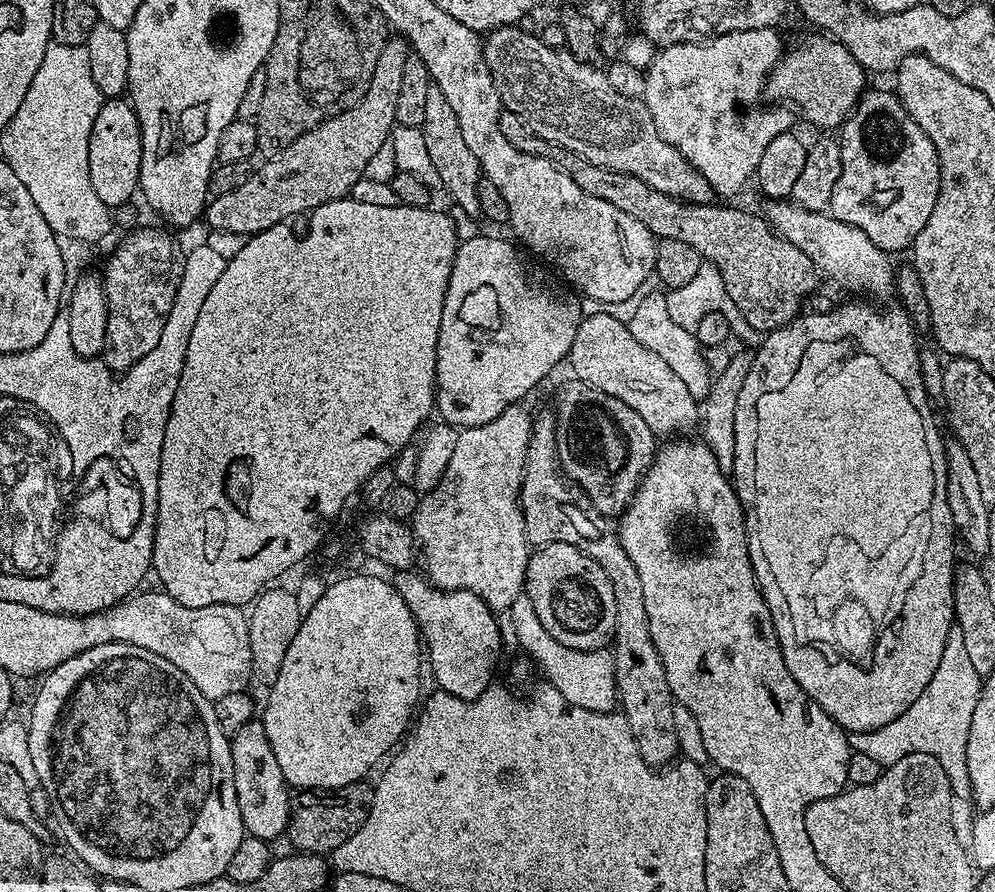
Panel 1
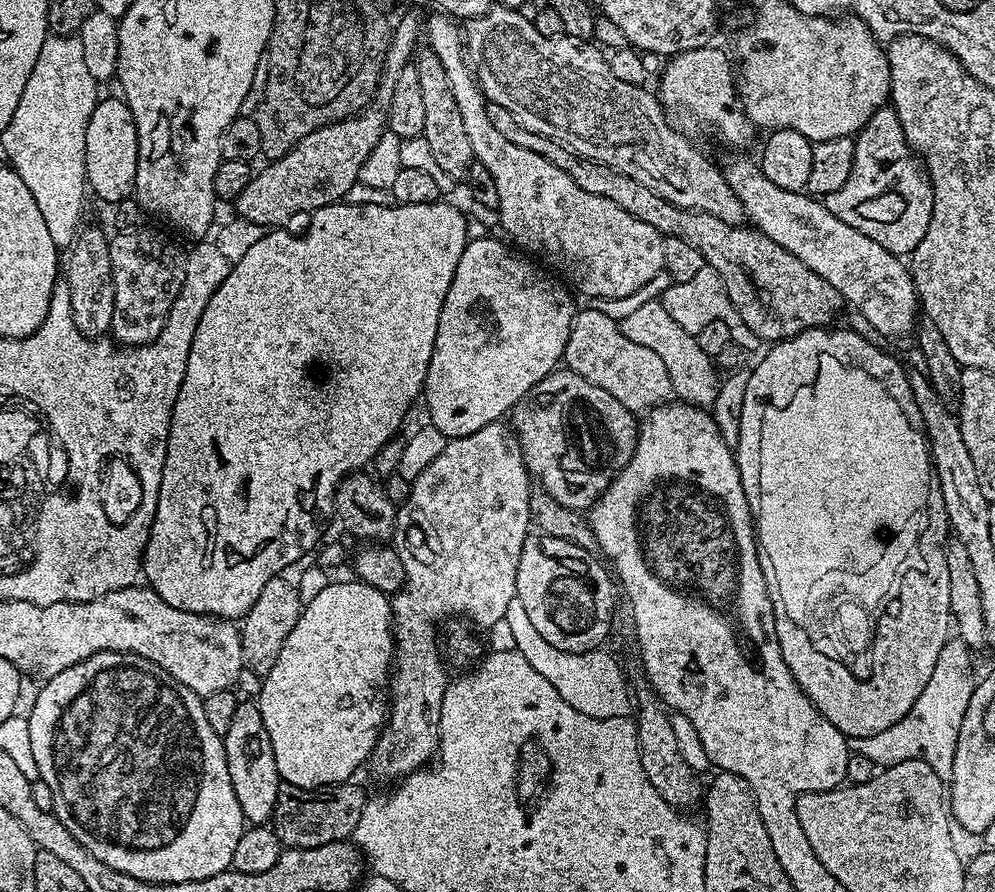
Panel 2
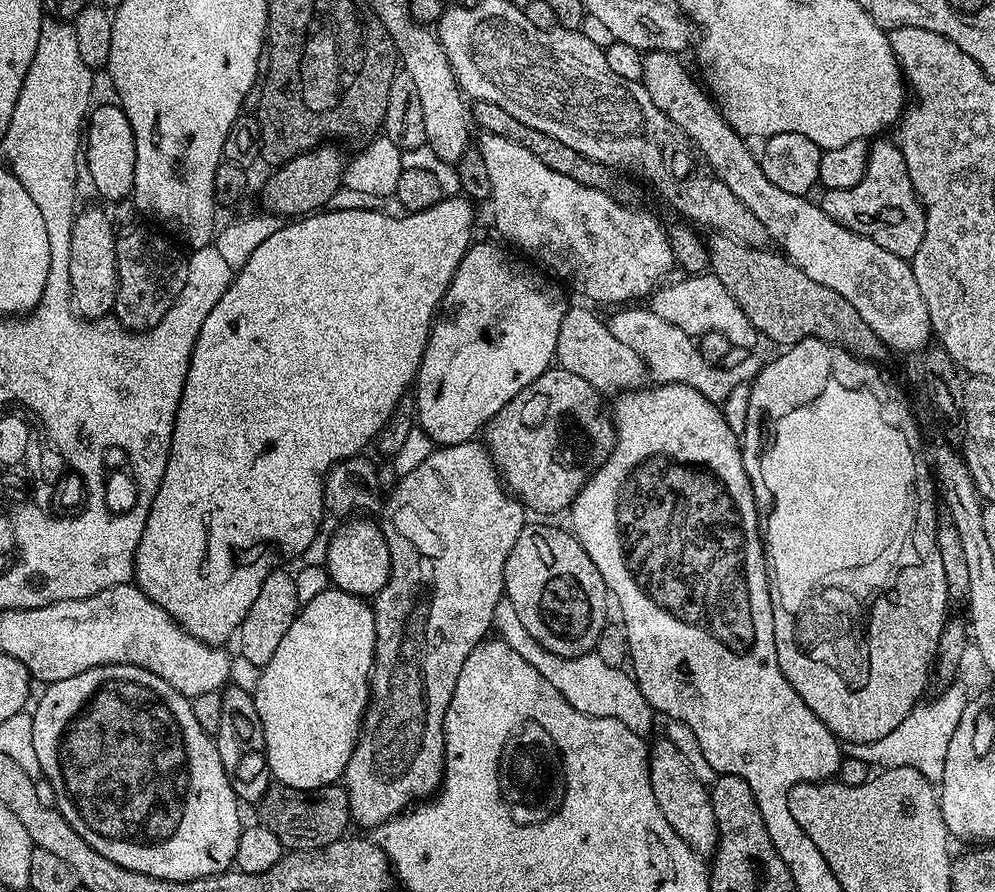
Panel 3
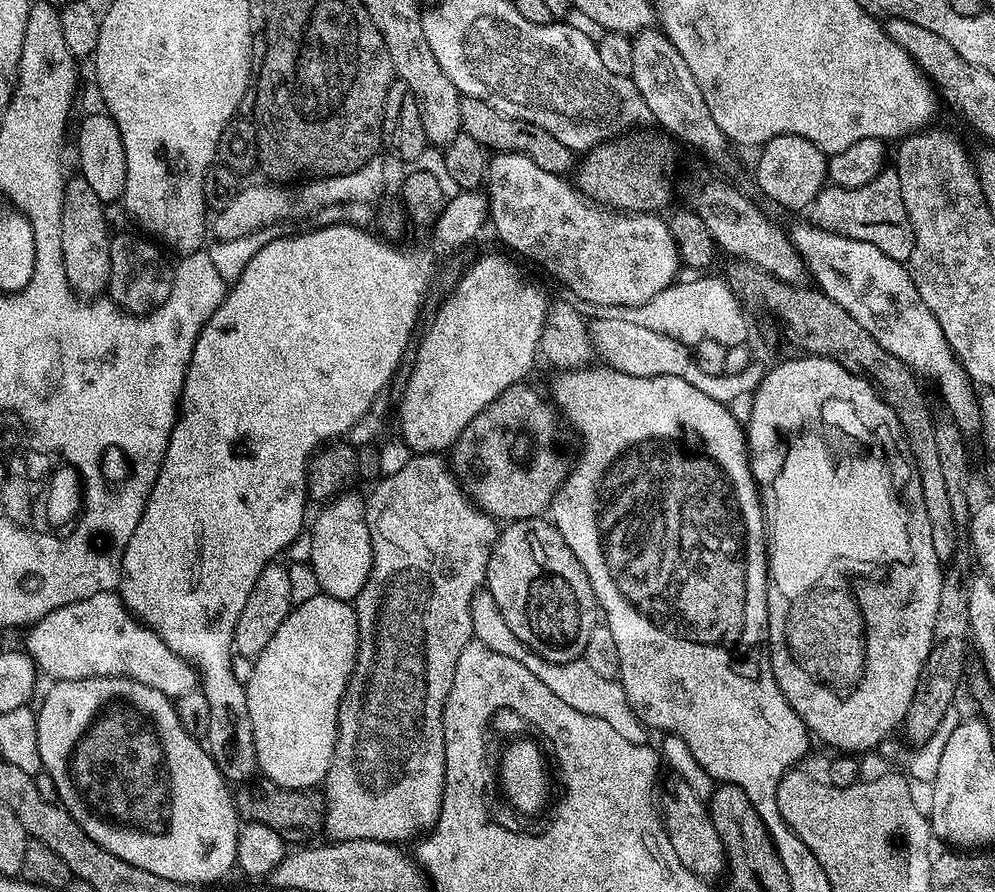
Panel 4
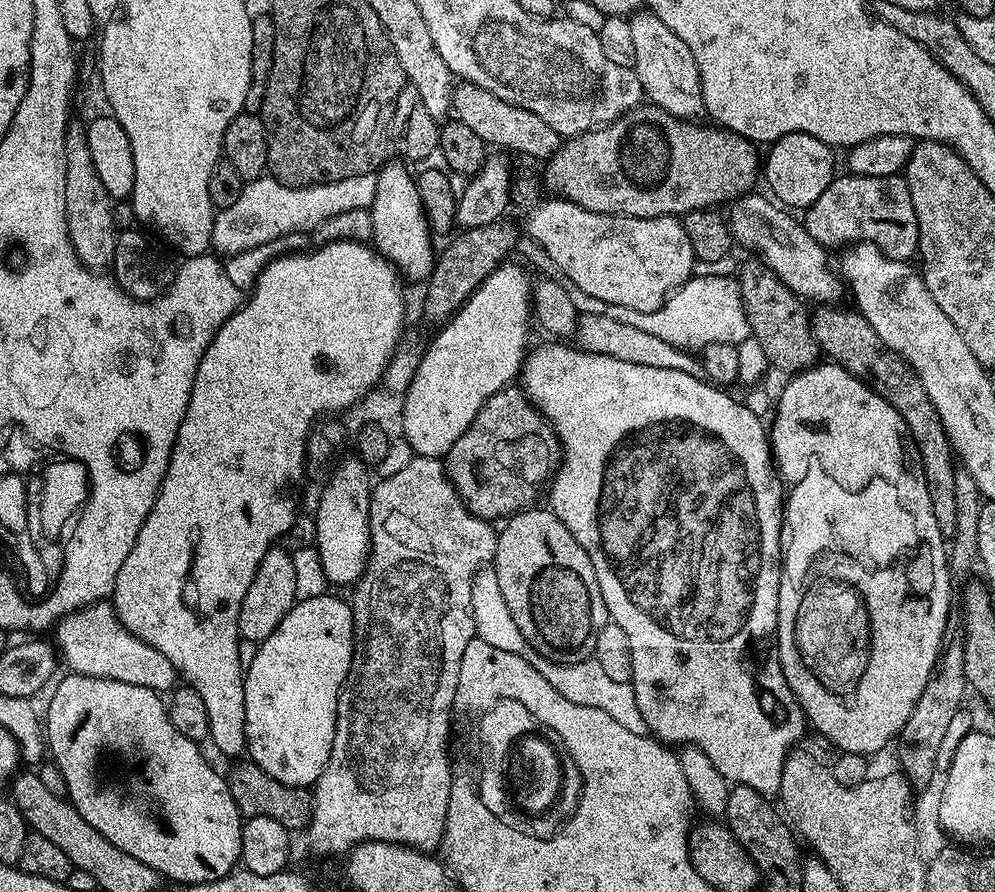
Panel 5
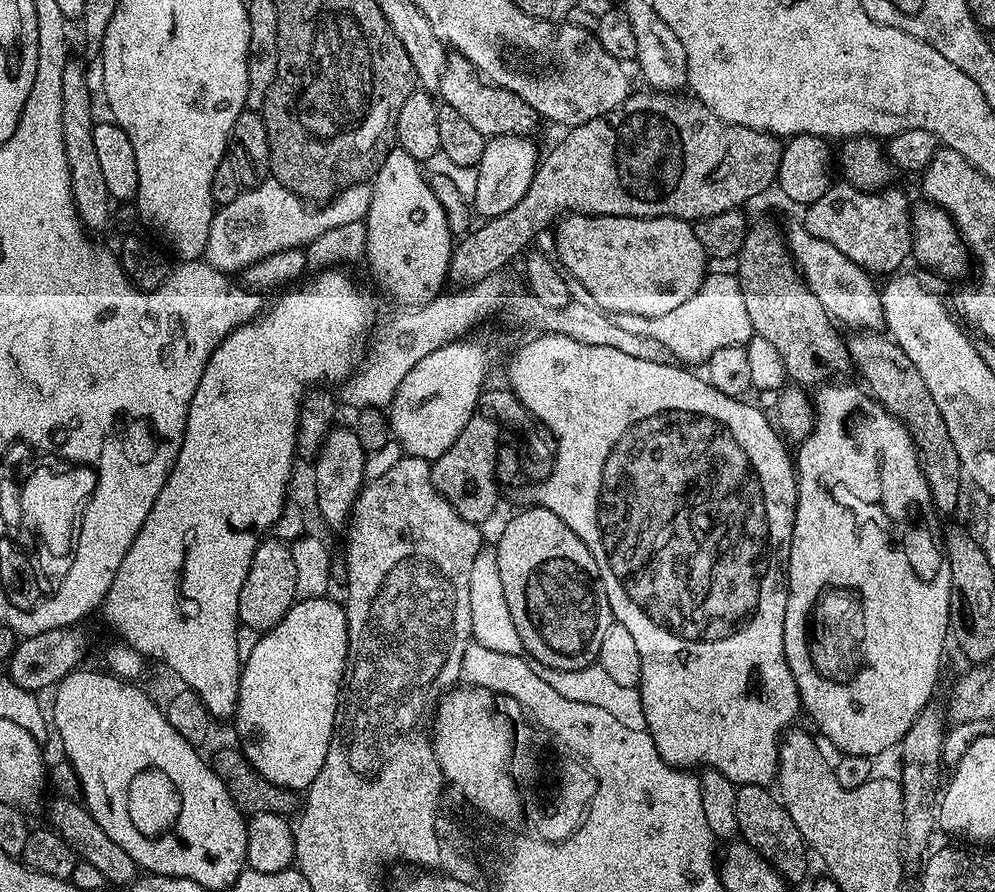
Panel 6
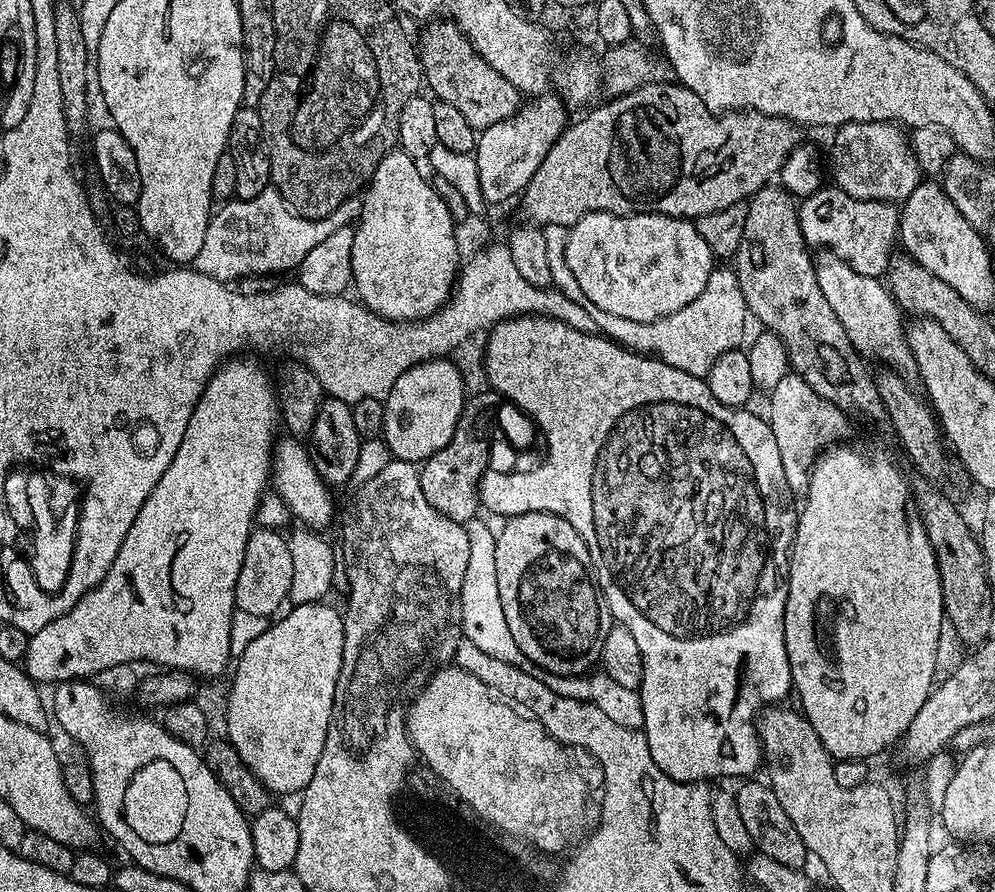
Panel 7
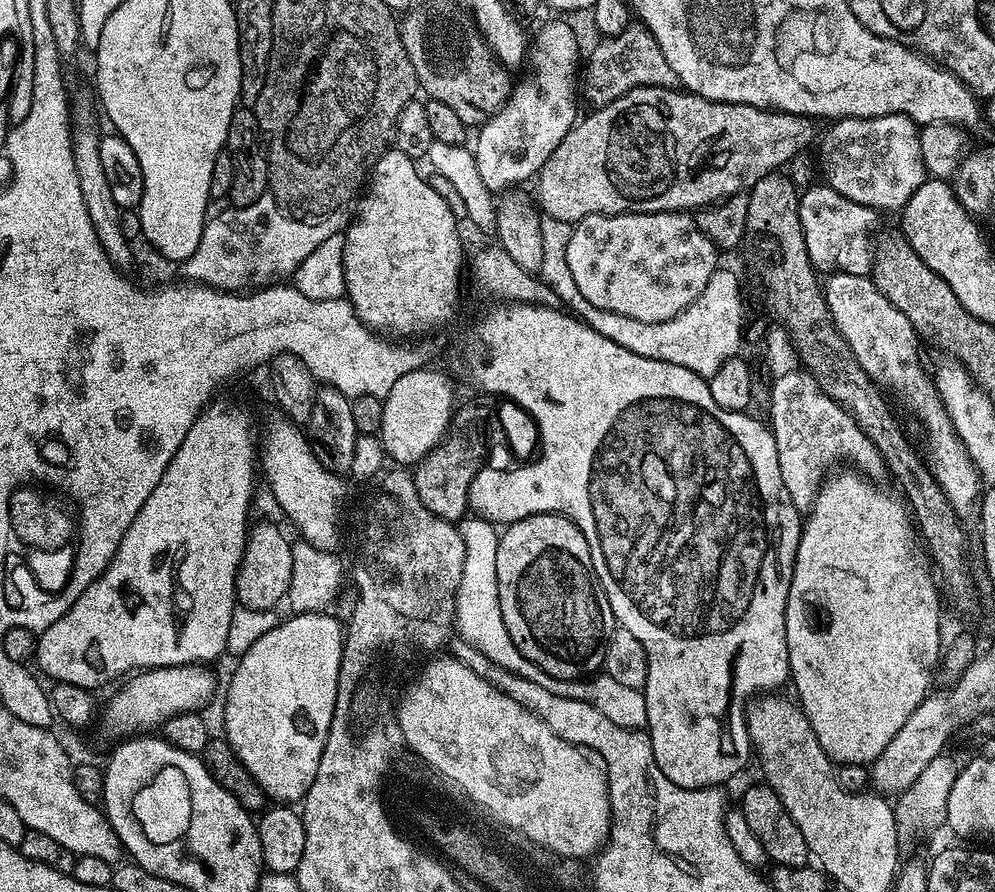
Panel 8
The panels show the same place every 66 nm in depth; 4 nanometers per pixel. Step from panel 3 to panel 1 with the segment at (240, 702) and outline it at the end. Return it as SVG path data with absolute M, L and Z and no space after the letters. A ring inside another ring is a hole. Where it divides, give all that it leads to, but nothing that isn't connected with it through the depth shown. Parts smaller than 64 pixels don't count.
M256 718L246 722L242 730L238 730L230 737L230 743L234 762L234 790L245 833L276 842L279 836L281 839L287 833L292 801L284 782L282 766L278 766L278 758L274 758L274 749L270 746L270 738L266 738L263 723Z

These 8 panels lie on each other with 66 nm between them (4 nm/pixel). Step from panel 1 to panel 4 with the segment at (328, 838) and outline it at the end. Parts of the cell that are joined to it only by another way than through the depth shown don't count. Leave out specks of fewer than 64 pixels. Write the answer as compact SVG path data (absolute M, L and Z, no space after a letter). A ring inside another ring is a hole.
M260 778L241 787L234 799L239 815L245 821L262 822L262 826L270 826L270 830L278 833L289 845L300 846L315 841L319 837L316 835L325 831L324 793L316 788L287 788L278 786L273 780Z

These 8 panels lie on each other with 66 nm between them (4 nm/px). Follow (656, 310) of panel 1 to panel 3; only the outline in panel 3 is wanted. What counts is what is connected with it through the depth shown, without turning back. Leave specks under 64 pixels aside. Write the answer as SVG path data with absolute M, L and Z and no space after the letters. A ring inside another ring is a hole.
M624 306L610 319L610 330L618 342L630 346L639 356L644 358L645 369L652 372L661 384L685 384L694 390L698 390L707 400L723 402L734 386L744 381L751 382L756 379L761 368L764 367L765 357L751 354L740 366L726 369L718 364L706 362L700 353L700 345L689 333L678 330L672 320L660 316L659 311L651 312L648 308L632 308L636 306Z

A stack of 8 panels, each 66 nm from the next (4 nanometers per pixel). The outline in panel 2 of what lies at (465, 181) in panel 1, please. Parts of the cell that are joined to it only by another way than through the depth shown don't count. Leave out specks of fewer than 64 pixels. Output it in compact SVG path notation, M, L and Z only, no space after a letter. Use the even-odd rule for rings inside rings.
M431 50L417 51L414 66L418 70L418 80L422 82L422 99L426 109L423 137L429 143L434 162L453 178L467 177L468 167L474 162L472 143L470 137L466 135L466 122L462 122L462 114L458 114L458 102L454 102L454 90L448 88L446 70L442 70L442 62L438 62L438 58Z

